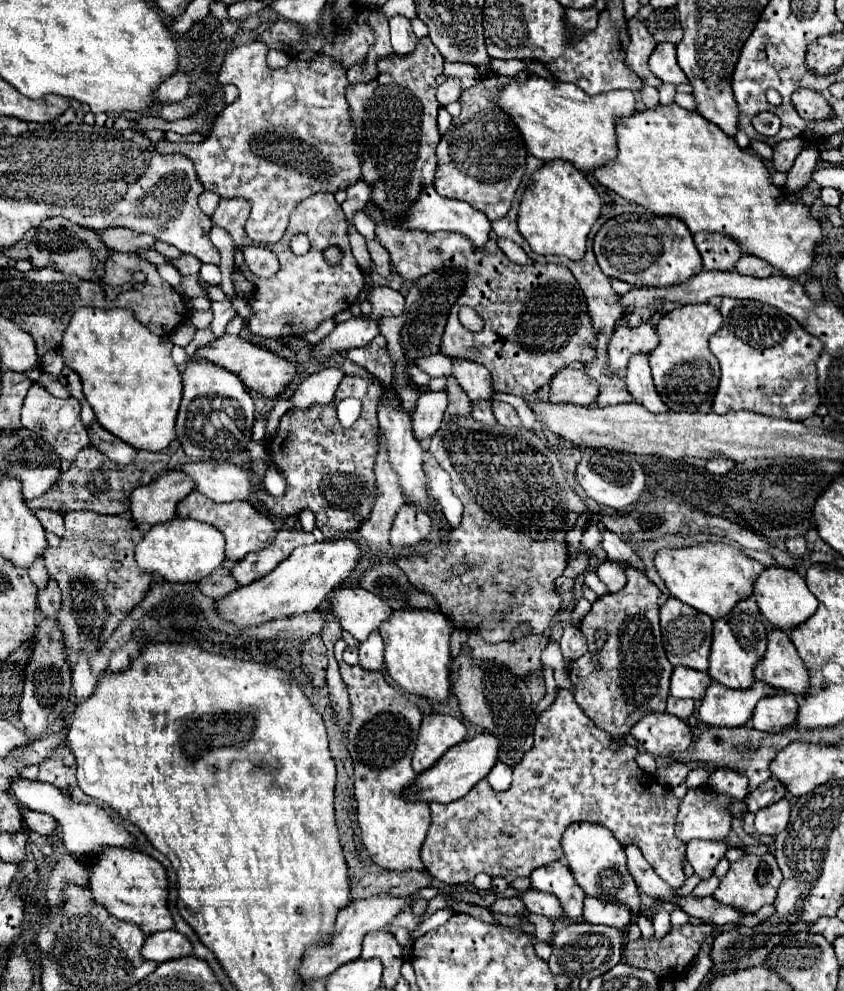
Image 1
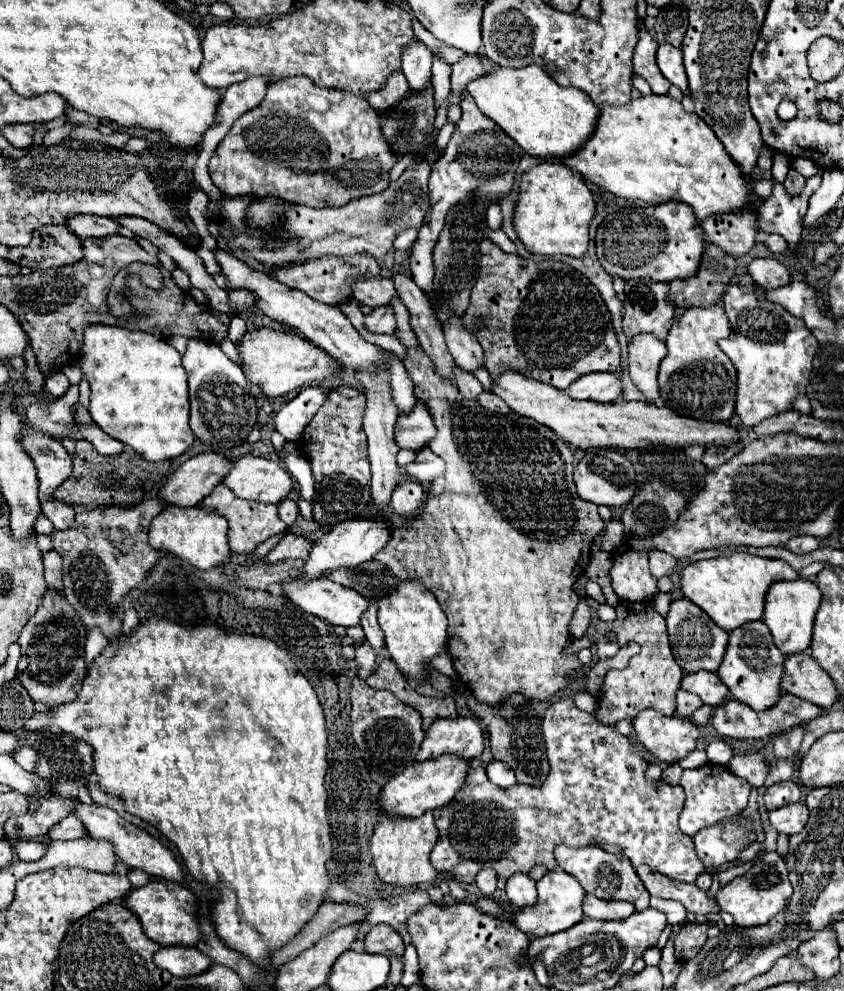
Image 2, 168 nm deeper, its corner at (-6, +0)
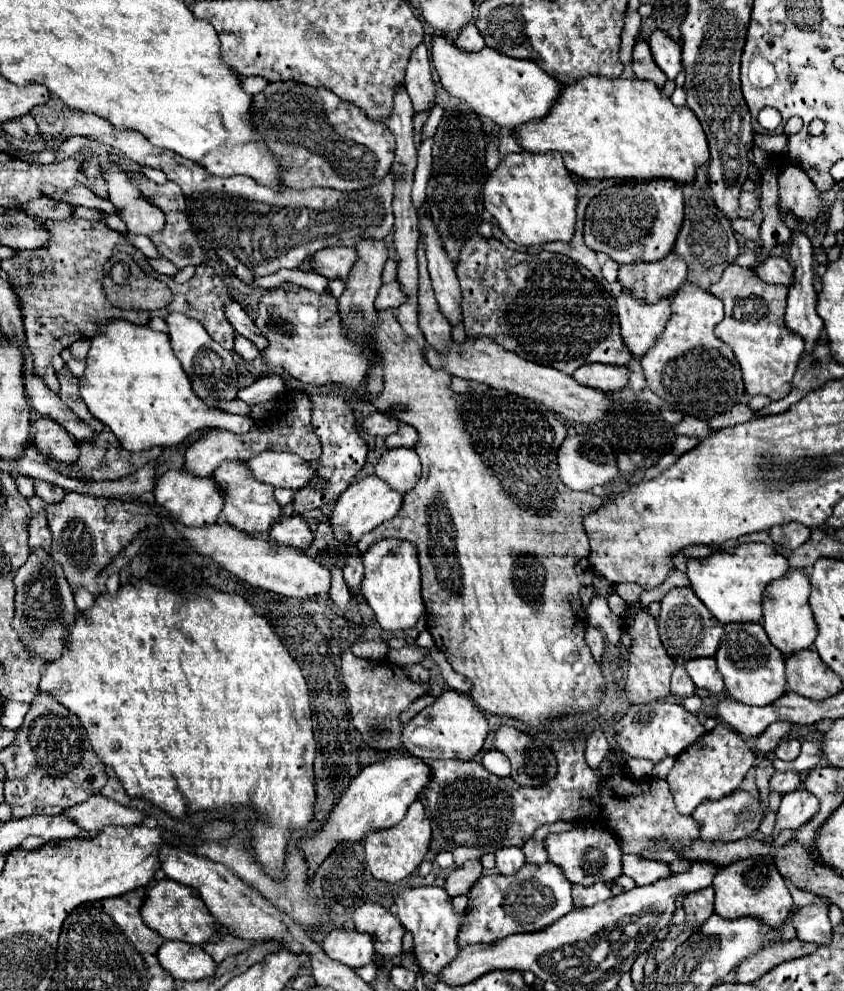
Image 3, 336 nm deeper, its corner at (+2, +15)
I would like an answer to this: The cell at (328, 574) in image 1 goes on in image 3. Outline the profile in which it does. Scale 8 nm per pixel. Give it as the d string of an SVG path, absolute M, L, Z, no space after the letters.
M367 475L357 479L355 483L351 483L345 493L339 497L337 505L331 511L329 523L333 527L335 539L339 539L341 543L357 543L365 533L373 531L375 527L379 527L385 519L393 519L399 509L401 509L401 501L403 501L403 493L393 491L389 485L385 485L385 481L381 481L377 475Z

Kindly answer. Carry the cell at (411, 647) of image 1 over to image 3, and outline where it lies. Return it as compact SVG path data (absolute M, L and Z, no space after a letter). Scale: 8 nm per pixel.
M381 539L363 553L363 565L365 575L361 581L361 595L373 609L377 623L389 633L413 629L425 609L421 599L421 577L415 545L409 541Z

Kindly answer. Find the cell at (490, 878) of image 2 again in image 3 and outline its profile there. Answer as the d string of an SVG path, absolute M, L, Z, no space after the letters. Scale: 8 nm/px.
M465 861L465 865L449 873L443 889L449 893L449 897L467 895L469 889L475 885L475 881L481 877L481 873L483 873L481 861Z

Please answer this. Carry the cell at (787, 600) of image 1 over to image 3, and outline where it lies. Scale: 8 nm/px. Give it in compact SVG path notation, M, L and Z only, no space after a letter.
M791 569L783 579L773 581L767 589L769 595L763 601L763 629L785 657L799 653L801 649L809 649L817 637L817 625L813 621L813 611L809 609L809 591L811 585L807 575L797 569Z

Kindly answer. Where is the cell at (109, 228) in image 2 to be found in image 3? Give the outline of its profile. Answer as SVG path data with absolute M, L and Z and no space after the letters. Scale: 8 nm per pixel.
M49 197L33 199L33 201L25 203L25 205L19 205L19 209L25 211L25 213L29 213L35 219L41 219L41 221L47 221L47 219L67 219L73 213L71 205L53 201Z

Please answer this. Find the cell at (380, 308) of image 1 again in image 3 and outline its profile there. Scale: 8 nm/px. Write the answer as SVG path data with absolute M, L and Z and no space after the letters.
M325 247L317 251L315 255L309 255L307 259L313 259L313 271L321 273L327 279L341 279L345 281L349 275L349 269L353 267L357 253L353 247Z

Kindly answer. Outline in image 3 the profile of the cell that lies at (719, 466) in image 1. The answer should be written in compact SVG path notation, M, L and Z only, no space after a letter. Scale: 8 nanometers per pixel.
M685 415L683 421L679 421L679 423L673 425L673 433L675 433L675 435L689 435L689 437L705 439L705 437L711 433L711 429L709 429L709 425L707 425L705 421L695 419L695 417L691 417L691 415Z

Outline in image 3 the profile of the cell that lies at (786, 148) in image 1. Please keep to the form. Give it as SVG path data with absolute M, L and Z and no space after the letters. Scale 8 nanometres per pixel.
M789 165L779 175L779 209L793 213L797 221L813 223L821 213L821 199L811 179L799 169Z

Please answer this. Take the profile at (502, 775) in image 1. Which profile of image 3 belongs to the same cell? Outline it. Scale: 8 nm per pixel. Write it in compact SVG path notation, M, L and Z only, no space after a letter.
M497 749L487 751L487 753L483 755L483 759L481 759L481 765L483 765L489 773L495 773L497 777L509 777L509 773L511 773L509 759L507 759L501 751L497 751Z

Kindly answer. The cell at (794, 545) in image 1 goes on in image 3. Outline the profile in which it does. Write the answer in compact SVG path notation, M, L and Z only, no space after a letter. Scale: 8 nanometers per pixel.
M787 523L787 525L773 527L769 531L769 535L771 535L771 539L773 539L775 545L795 551L797 547L801 547L809 539L811 531L805 525L801 525L801 523Z

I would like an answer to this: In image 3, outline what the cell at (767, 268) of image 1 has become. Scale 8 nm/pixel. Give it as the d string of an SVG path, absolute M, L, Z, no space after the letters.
M769 257L763 265L759 265L755 269L755 273L763 281L769 281L771 285L785 285L785 287L789 287L793 283L793 267L783 257Z

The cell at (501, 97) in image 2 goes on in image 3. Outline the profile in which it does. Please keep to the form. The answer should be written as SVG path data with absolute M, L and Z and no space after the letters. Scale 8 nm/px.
M433 35L431 39L431 61L449 95L465 101L479 115L509 129L545 117L561 91L561 85L553 77L547 77L547 73L533 61L507 57L491 47L483 47L475 53L461 51L443 35Z

